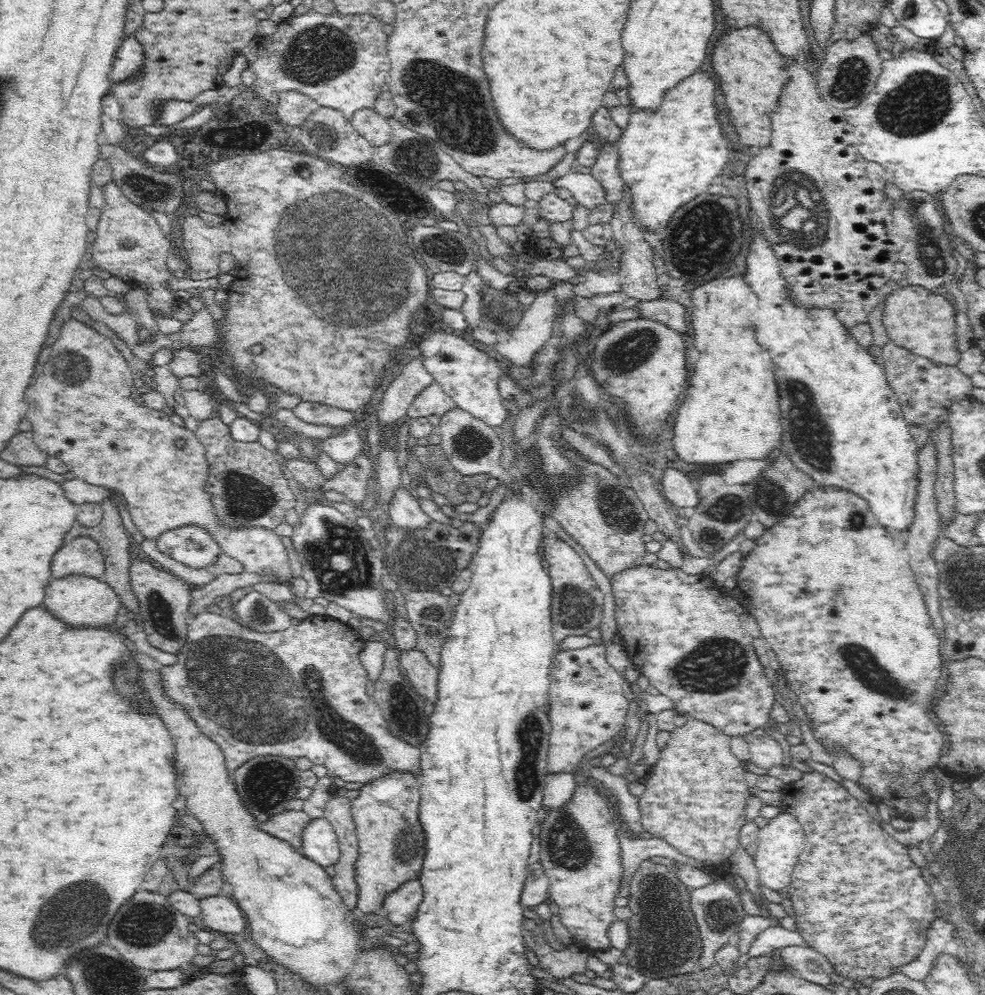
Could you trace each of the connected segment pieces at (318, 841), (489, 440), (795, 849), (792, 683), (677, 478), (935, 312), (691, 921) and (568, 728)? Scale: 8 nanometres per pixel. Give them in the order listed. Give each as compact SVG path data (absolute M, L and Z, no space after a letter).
M325 818L310 819L301 836L304 854L323 867L332 866L340 856L333 826Z
M454 407L440 415L440 423L435 426L435 434L440 436L440 446L444 449L450 464L464 475L476 475L478 472L490 472L492 476L502 476L504 467L498 466L502 454L502 439L496 429L474 418L469 412Z
M782 811L778 816L768 819L766 826L759 831L758 850L751 856L752 864L758 870L760 886L770 890L780 890L790 884L790 874L794 870L794 862L801 852L805 833L800 823L790 814Z
M824 488L824 490L810 490L795 500L792 506L792 514L780 520L776 526L768 528L760 538L755 540L754 550L751 550L744 558L742 570L738 574L738 589L743 606L748 609L748 614L756 618L762 638L770 644L770 650L776 654L786 682L791 693L795 695L796 702L802 706L804 717L808 720L812 736L818 740L818 744L828 750L837 750L849 756L859 766L859 777L855 782L862 790L866 790L872 797L874 804L888 804L886 808L894 816L905 819L924 819L928 812L929 797L922 786L922 774L931 769L943 759L947 737L931 713L934 707L932 698L936 698L936 686L940 686L940 672L946 665L946 657L940 652L941 638L938 630L933 625L922 594L916 588L916 582L912 582L912 571L908 566L908 554L904 548L904 536L906 532L896 533L894 536L886 534L884 528L868 514L868 506L862 498L856 498L854 494L848 494L844 490Z
M664 468L660 478L659 490L664 498L675 505L690 510L694 505L699 505L699 496L692 480L676 468Z
M914 285L896 286L885 295L882 324L896 345L938 366L956 366L961 352L957 346L954 313L953 305L944 294L930 292Z
M649 859L641 860L640 866L629 878L628 907L633 916L627 924L631 941L623 949L628 962L646 978L660 978L668 974L684 974L697 970L695 966L701 955L701 938L696 919L689 903L688 888L673 866L664 866Z
M600 640L598 644L588 644L588 648L557 651L553 655L547 688L550 734L546 772L572 773L590 751L623 735L629 701L622 689L623 679L607 662L605 653Z

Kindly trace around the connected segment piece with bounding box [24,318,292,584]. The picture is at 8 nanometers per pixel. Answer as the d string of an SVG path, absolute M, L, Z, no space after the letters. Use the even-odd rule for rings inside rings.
M71 318L62 325L59 338L53 346L62 348L62 356L68 356L70 360L58 360L57 370L52 370L52 354L48 354L48 362L40 362L40 374L32 378L32 384L28 386L24 398L28 404L24 418L32 424L32 440L40 450L50 458L62 460L76 478L120 494L126 500L127 511L134 526L144 538L155 539L178 527L201 527L224 554L243 564L244 571L274 569L277 578L270 579L270 582L283 584L292 578L287 573L288 549L273 530L246 523L241 525L220 521L212 504L212 497L206 489L209 462L205 447L196 435L177 419L166 415L161 409L153 409L146 404L140 406L140 402L134 402L135 376L110 338ZM178 438L184 440L184 446L176 445Z

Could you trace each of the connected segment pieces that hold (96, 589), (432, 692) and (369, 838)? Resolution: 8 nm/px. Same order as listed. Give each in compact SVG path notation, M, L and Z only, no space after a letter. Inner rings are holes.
M68 576L64 579L52 579L44 588L42 606L68 628L109 628L116 619L121 607L119 596L102 578Z
M415 649L402 651L398 659L411 687L428 702L436 702L439 669L430 664L423 652Z
M390 773L364 783L359 794L350 799L350 816L357 838L357 855L353 862L353 881L356 887L355 908L370 914L382 910L383 902L388 893L395 891L409 880L418 878L421 872L422 858L425 856L425 833L418 816L420 800L420 782L410 773Z

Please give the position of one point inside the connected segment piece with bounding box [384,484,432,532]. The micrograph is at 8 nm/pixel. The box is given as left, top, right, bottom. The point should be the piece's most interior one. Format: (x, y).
(404, 511)

